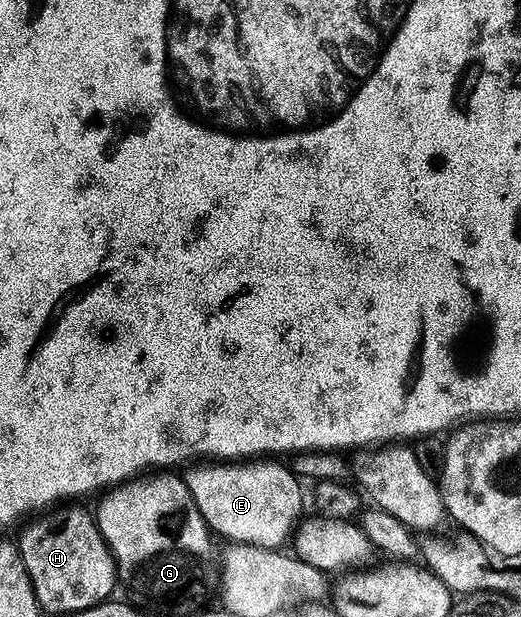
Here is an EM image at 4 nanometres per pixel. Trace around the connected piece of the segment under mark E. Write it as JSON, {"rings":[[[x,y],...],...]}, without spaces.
{"rings":[[[252,459],[247,463],[196,463],[189,473],[183,474],[184,482],[194,495],[202,519],[206,519],[213,534],[229,537],[228,541],[241,545],[256,545],[258,548],[279,550],[289,544],[304,509],[304,497],[300,494],[301,478],[287,464],[279,465],[276,459]]]}

